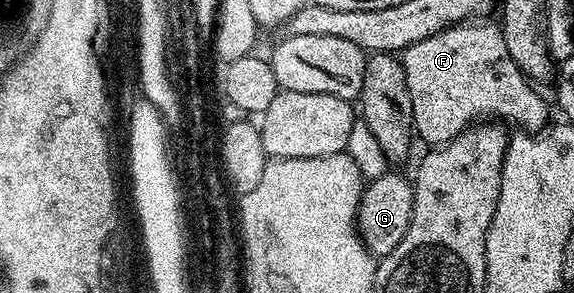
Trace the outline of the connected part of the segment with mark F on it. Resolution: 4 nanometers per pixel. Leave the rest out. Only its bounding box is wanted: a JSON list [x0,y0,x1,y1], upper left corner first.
[399,22,550,146]

